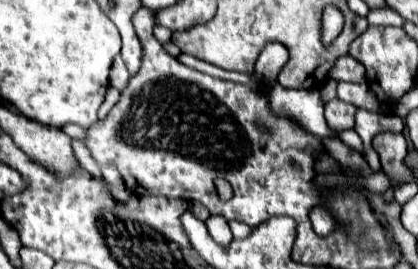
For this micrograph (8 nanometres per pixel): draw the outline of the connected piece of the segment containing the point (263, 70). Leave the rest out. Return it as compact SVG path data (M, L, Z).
M270 43L264 47L260 57L256 59L254 75L258 75L258 79L262 79L264 83L272 83L272 81L276 81L276 77L286 61L288 61L286 47L280 43Z

